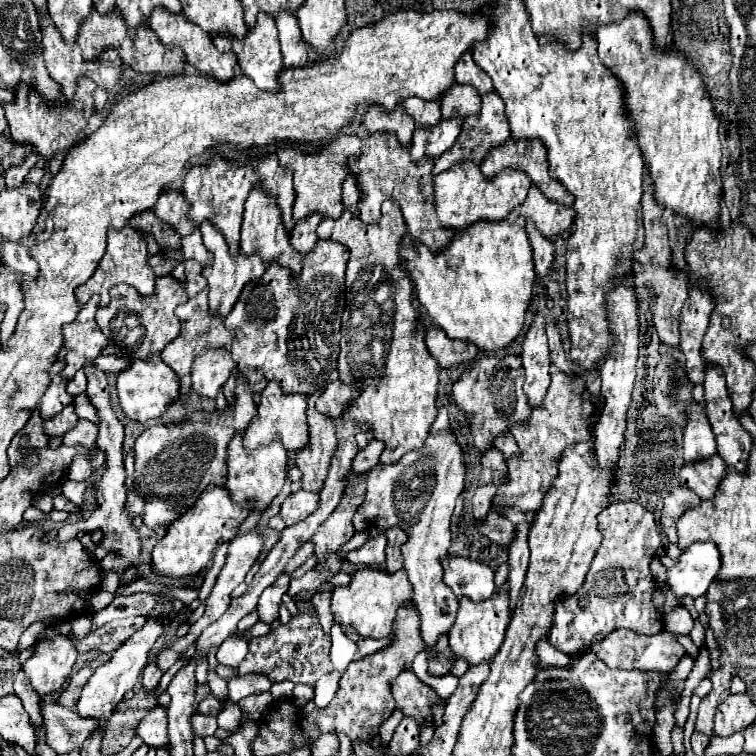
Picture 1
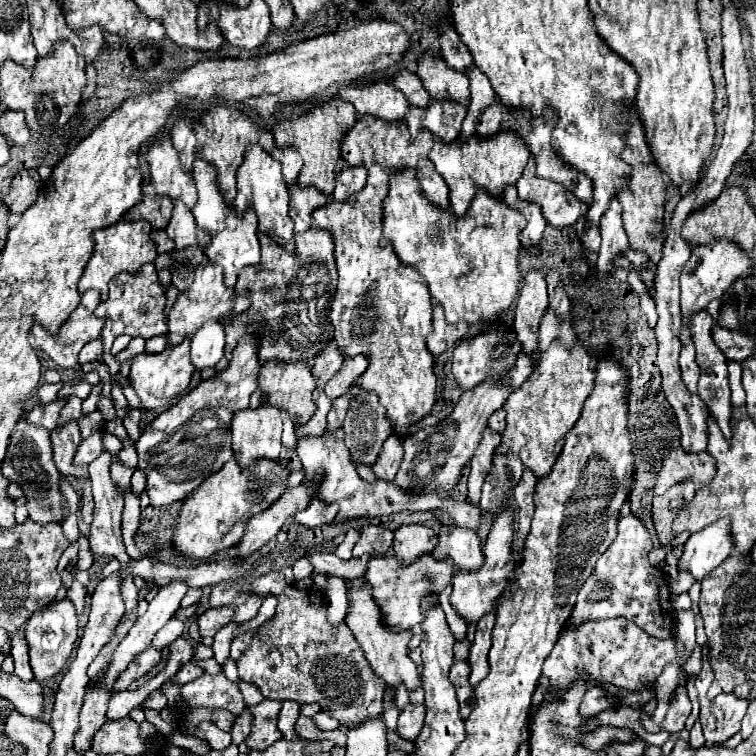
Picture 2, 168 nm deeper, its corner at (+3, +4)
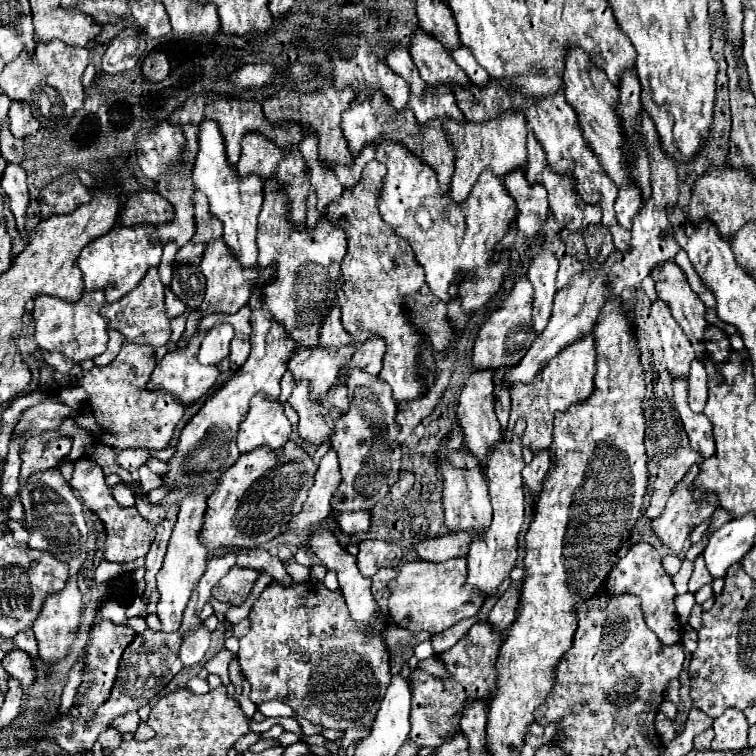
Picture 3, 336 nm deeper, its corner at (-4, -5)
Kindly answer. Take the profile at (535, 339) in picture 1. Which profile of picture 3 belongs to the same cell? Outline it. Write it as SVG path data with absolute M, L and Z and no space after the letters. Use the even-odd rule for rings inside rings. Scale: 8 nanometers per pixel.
M540 250L530 266L528 266L528 280L534 286L534 330L540 334L544 326L548 324L548 314L552 314L552 302L556 294L556 272L558 272L558 260L550 250Z

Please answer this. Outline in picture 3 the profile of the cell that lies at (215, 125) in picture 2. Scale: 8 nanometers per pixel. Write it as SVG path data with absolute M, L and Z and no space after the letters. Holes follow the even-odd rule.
M198 94L192 98L192 106L190 106L190 98L184 100L178 110L172 112L170 116L170 122L178 122L178 124L202 124L204 118L210 118L214 120L220 130L222 130L222 135L224 137L224 144L226 147L227 157L230 160L230 164L235 168L236 164L240 158L241 154L241 141L242 136L246 132L262 132L266 134L268 138L276 140L278 146L289 146L286 149L297 147L298 142L300 142L300 130L296 130L298 126L272 126L272 122L268 122L268 118L264 118L262 114L262 106L258 102L244 102L244 100L238 100L238 98L232 98L232 96L216 96L216 94Z

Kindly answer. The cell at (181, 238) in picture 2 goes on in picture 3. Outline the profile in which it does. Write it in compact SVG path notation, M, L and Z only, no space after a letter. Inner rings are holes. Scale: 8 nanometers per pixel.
M196 192L194 194L194 206L196 206L196 234L192 238L194 244L198 242L210 242L216 238L222 238L222 222L218 218L212 218L208 214L208 198L206 194Z

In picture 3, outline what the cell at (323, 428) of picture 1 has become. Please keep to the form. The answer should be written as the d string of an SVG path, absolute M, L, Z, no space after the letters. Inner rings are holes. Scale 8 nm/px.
M332 304L328 314L322 318L322 326L320 326L320 344L324 348L338 348L338 346L346 346L350 344L352 338L346 334L346 330L342 328L340 322L340 306Z

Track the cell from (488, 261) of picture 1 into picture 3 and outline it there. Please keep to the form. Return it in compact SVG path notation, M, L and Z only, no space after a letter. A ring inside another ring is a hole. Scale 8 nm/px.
M382 140L380 144L382 146L376 148L376 160L388 168L378 196L378 208L384 222L392 226L398 236L410 242L416 262L426 272L426 282L432 294L440 300L448 302L450 270L462 268L466 272L466 280L460 284L462 308L476 312L490 302L502 286L510 254L506 252L496 264L492 264L490 258L494 256L498 242L514 226L516 202L512 202L502 180L496 178L492 170L484 170L484 174L480 174L464 202L452 202L452 198L446 196L448 192L440 190L436 172L406 150L404 144L390 140Z

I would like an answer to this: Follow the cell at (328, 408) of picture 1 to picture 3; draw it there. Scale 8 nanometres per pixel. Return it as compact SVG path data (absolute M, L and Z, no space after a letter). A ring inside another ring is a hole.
M368 338L358 346L358 350L352 356L352 366L368 366L368 374L378 376L384 356L384 338Z

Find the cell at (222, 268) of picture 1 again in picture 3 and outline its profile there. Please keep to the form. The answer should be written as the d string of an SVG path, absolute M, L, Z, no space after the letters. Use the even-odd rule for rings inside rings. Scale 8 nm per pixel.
M202 122L200 126L200 150L194 164L194 182L198 190L208 196L210 212L224 224L224 242L230 246L232 254L242 262L242 266L256 264L256 224L264 202L262 182L256 176L240 176L232 166L228 166L228 158L224 158L224 138L214 122Z

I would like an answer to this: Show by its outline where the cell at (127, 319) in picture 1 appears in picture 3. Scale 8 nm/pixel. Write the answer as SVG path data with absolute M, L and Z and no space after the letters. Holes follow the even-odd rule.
M150 268L148 274L142 278L140 286L136 286L136 290L132 290L128 296L122 298L124 302L114 302L114 304L106 304L102 308L102 314L108 318L108 326L122 332L126 336L128 342L136 342L136 344L152 344L156 348L164 346L168 340L170 340L170 320L166 318L166 308L164 308L164 286L160 282L160 276L158 276L158 270L156 268ZM122 304L140 304L140 308L132 308L132 310L122 310Z

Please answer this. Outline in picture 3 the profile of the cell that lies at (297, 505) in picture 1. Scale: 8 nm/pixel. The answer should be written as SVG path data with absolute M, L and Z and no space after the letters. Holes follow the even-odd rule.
M334 512L334 518L344 534L370 530L370 512Z

